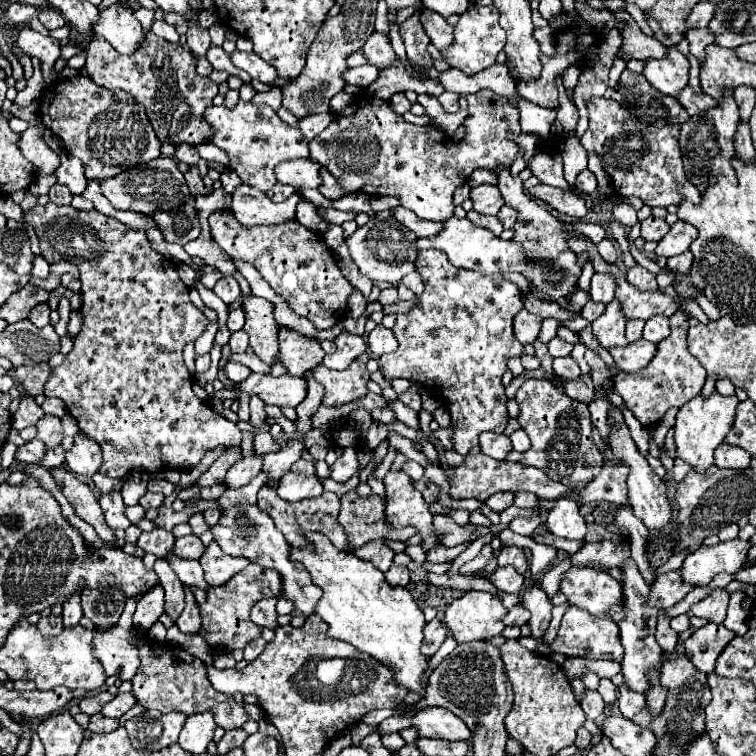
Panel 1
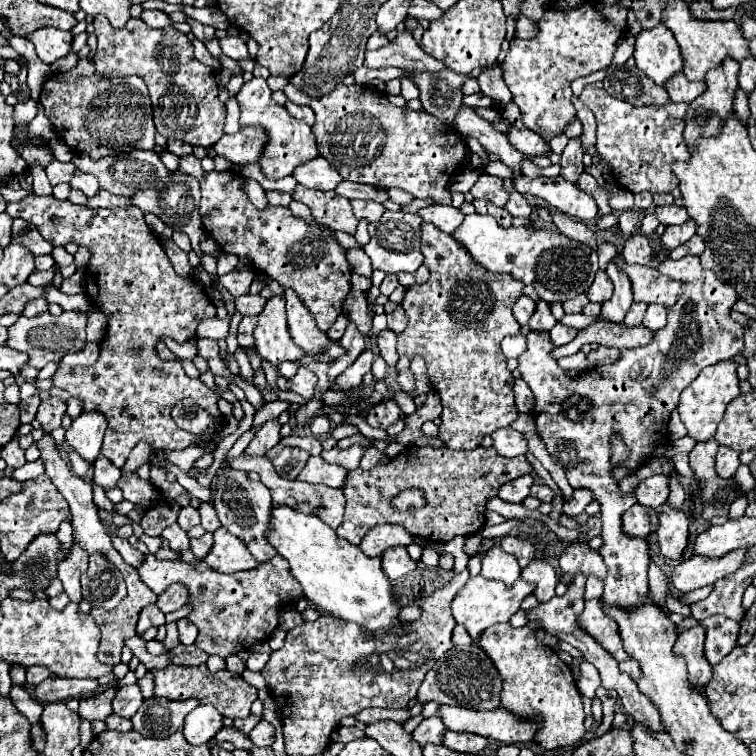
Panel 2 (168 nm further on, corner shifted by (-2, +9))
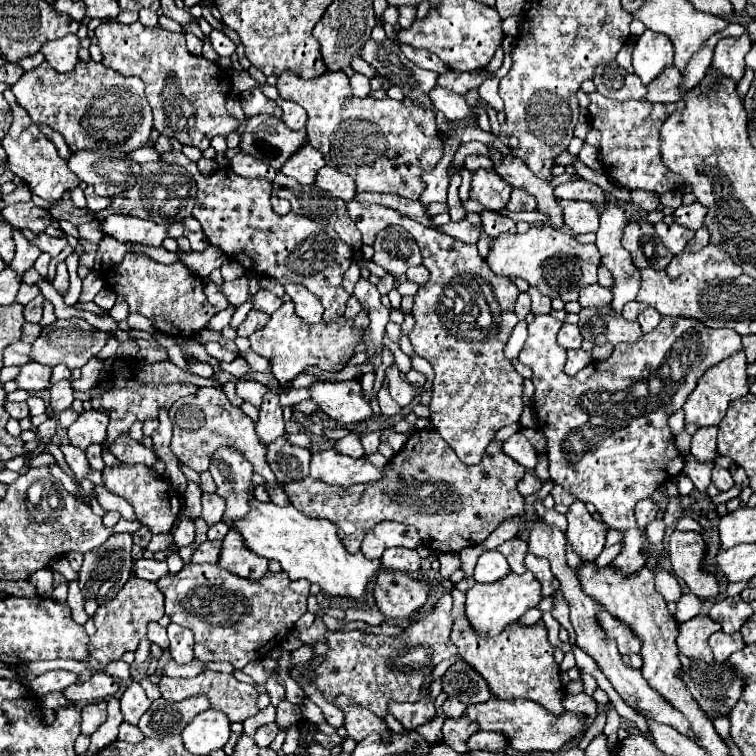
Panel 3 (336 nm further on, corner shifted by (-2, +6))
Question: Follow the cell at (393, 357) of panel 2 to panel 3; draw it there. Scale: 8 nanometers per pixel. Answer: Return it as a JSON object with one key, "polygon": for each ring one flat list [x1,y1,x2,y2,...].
{"polygon":[[396,365,386,369,386,379,388,379,388,389,390,389,390,397,400,405,400,407,408,407,414,397,416,397,416,389,402,379,402,373,398,371]]}

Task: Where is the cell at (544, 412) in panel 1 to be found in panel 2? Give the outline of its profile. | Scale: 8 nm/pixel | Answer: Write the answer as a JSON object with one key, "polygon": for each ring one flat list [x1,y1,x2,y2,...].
{"polygon":[[684,256,680,260,670,260,666,258,658,270,666,276,676,276,678,280,684,282,684,292,680,300,668,310,668,324,654,334,654,340,648,346,642,348,632,348,624,350,618,358,618,362,610,366,600,366,594,370,586,370,580,374,578,380,568,380,566,372,556,364,556,360,550,356,552,352,552,342,544,334,530,332,528,338,528,348,526,352,518,358,518,370,522,380,530,386,534,394,534,414,536,414,536,426,538,434,544,440,550,456,556,458,558,464,564,464,566,476,572,488,588,488,594,494,594,500,600,502,602,506,602,548,600,554,604,562,608,564,608,576,604,580,604,592,602,600,610,606,618,606,622,610,636,610,640,608,646,598,648,598,648,542,646,538,632,538,626,536,620,528,622,522,622,512,626,512,630,506,636,504,634,494,622,496,618,482,612,478,612,466,610,466,610,432,618,430,624,436,624,442,630,448,630,458,624,462,624,466,636,470,646,458,650,456,662,456,664,454,664,444,668,444,668,420,672,410,678,406,682,390,710,364,716,364,720,360,728,360,736,354,742,352,744,340,744,328,728,318,728,312,732,304,736,302,736,292,730,284,722,282,712,270,704,270,700,266,698,256]]}

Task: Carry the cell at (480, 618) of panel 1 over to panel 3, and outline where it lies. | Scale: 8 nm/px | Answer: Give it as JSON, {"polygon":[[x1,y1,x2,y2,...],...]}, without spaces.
{"polygon":[[526,571,524,575,508,573,504,579,496,583,476,583,472,589,466,591,466,617,470,619,476,631,484,635,498,635,508,623,518,621,528,609,536,607,540,599,540,583,530,571]]}

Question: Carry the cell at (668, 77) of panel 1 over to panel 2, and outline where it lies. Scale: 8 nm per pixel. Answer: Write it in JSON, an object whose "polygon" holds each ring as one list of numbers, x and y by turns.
{"polygon":[[664,26,642,30,636,36,636,66,656,84,666,84,670,76,682,72,682,58,676,38]]}

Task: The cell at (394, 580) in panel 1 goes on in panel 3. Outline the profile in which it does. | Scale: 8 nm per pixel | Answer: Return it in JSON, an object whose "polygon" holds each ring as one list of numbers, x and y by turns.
{"polygon":[[390,547,384,551,382,555,382,565,386,569,392,569,392,571,402,571,402,573,414,573,420,569,420,557,414,549,406,549,406,547]]}

